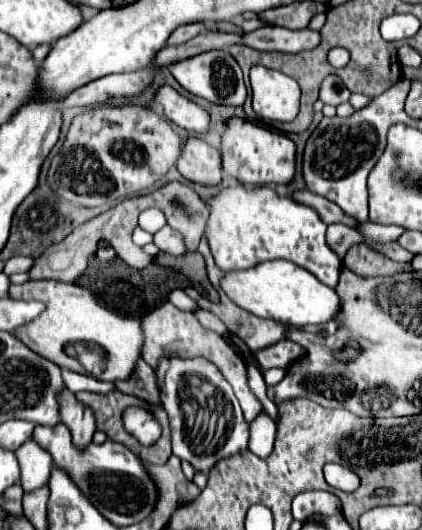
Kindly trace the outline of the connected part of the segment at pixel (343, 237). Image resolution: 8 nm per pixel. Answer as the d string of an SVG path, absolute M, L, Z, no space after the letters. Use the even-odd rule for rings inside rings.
M330 224L328 226L328 232L326 232L326 242L328 246L336 252L336 256L342 260L344 254L348 252L348 248L356 242L364 242L366 244L366 238L362 238L354 228L350 226L344 226L344 224Z

